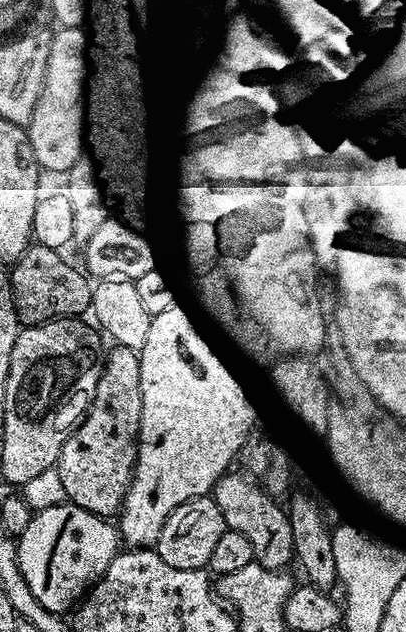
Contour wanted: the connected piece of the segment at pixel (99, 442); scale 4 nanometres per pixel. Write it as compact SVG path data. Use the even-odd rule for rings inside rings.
M113 348L106 358L104 355L99 384L89 411L63 444L63 452L59 452L55 469L59 480L63 480L66 499L92 514L116 515L133 478L141 415L140 363L136 350Z

